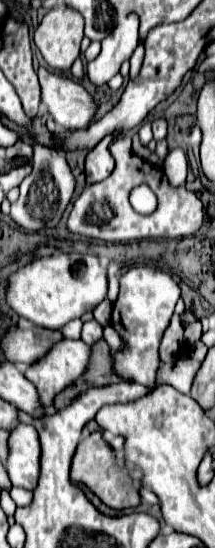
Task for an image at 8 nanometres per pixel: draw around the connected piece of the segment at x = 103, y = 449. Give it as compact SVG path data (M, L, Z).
M96 431L88 439L80 441L76 455L72 459L70 479L74 479L74 483L84 483L86 487L90 487L112 509L128 509L128 507L136 507L142 503L140 493L128 487L128 469L116 463L116 453L104 441L102 431Z

